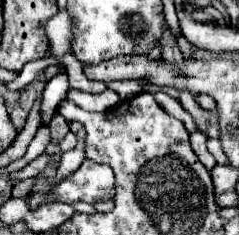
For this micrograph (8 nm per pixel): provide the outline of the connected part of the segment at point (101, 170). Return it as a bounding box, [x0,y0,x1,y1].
[26,159,114,209]

